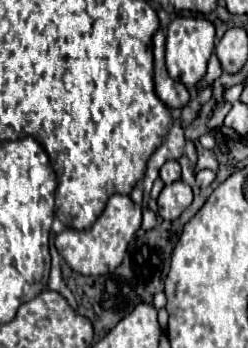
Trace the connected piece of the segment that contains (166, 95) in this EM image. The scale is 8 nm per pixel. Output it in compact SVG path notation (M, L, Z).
M157 31L153 37L153 55L155 55L155 93L169 109L183 109L189 101L189 91L183 83L177 83L169 77L165 69L165 35Z

